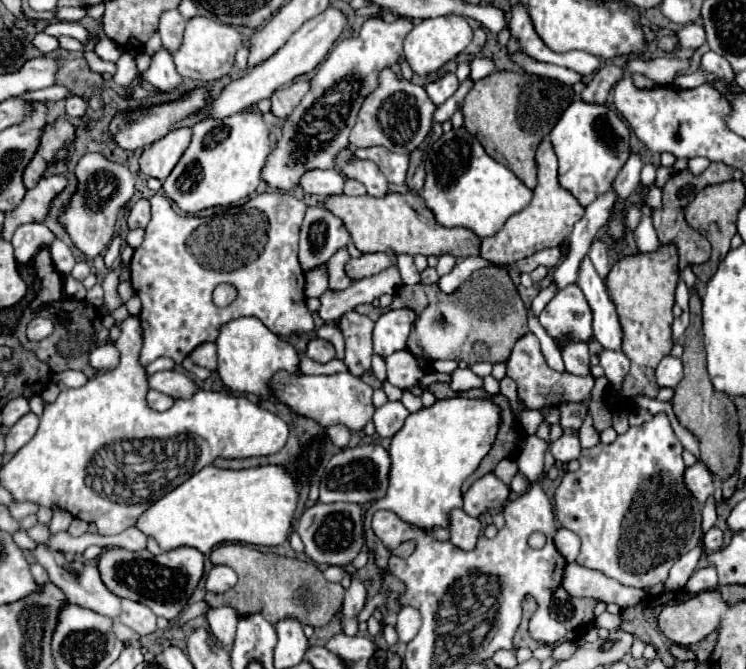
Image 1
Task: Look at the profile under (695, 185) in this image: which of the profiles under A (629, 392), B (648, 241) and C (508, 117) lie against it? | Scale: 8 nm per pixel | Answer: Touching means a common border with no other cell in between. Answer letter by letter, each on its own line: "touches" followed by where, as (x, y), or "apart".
A: touches (677, 254)
B: touches (655, 229)
C: apart

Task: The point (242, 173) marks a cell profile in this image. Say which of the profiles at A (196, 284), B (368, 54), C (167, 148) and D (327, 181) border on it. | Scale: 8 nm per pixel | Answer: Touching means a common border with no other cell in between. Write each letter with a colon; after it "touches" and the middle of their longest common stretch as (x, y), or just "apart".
A: touches (240, 202)
B: touches (264, 163)
C: touches (180, 156)
D: apart

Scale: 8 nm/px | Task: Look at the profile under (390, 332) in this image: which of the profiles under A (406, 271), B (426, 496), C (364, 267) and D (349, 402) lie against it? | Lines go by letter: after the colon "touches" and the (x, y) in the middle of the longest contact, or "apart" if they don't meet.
A: apart
B: apart
C: apart
D: apart

